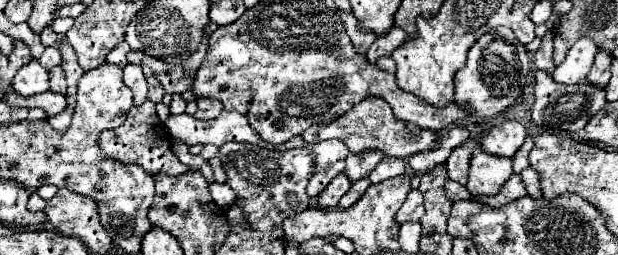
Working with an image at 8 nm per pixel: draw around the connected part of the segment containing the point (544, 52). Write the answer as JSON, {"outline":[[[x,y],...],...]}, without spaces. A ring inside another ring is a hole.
{"outline":[[[547,32],[547,34],[543,36],[541,48],[535,52],[533,62],[535,62],[535,66],[537,66],[539,70],[545,70],[545,72],[549,72],[549,74],[555,70],[555,64],[553,64],[551,54],[553,54],[553,32]]]}

